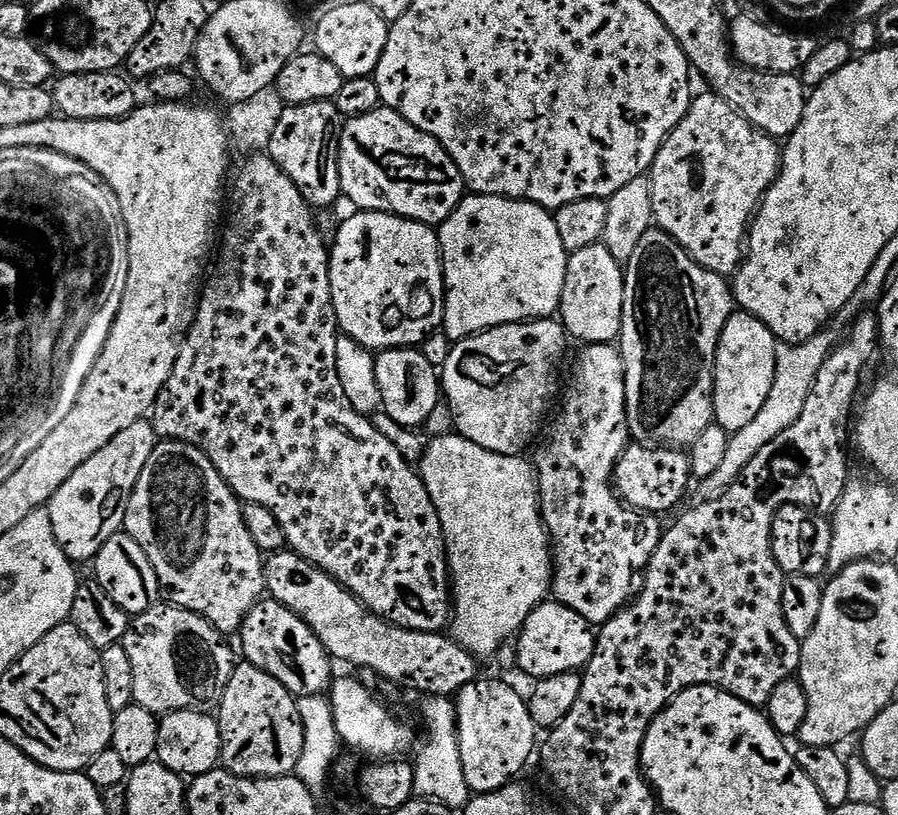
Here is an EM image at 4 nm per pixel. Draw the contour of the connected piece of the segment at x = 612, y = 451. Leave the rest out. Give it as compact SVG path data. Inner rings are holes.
M620 408L620 416L559 416L548 441L536 452L534 467L540 485L540 503L551 539L560 547L550 585L555 599L573 608L593 626L602 626L633 599L638 577L643 573L660 542L662 525L652 514L641 514L625 506L613 487L616 461L630 444L630 410Z

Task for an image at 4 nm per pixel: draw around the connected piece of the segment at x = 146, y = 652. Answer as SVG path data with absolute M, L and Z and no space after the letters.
M161 602L146 610L129 623L128 633L122 641L130 666L134 670L134 701L146 710L157 714L163 712L212 712L220 707L226 694L232 672L236 669L238 656L232 653L225 633L219 632L206 618L175 604Z

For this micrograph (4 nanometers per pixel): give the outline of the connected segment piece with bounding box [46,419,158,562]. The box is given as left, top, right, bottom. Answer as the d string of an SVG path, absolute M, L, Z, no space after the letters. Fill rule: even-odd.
M147 419L139 420L134 426L130 426L122 434L118 434L118 438L114 438L106 446L102 446L102 450L98 450L98 454L94 454L94 458L90 458L82 466L78 466L78 470L74 470L74 474L70 474L70 478L66 478L66 482L62 482L62 486L48 501L46 507L50 514L50 522L54 522L54 538L58 538L58 546L62 546L64 553L73 562L95 561L96 555L102 550L105 542L115 532L123 529L126 506L134 494L134 486L138 482L142 470L146 470L146 462L150 462L150 454L154 454L157 443L155 427Z

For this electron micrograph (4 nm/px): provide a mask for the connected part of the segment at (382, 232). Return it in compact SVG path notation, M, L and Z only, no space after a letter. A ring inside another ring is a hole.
M360 210L355 214L357 216L350 217L337 230L336 245L331 245L328 261L339 331L376 354L397 348L415 349L444 322L444 257L440 254L437 229L390 212ZM414 290L418 290L418 294L432 294L432 306L418 306L420 302L412 302ZM388 302L390 314L394 316L384 318L380 328L376 328L378 314L388 314ZM378 306L382 306L382 310L378 310ZM412 316L424 316L424 324L412 322ZM378 330L384 334L384 340L378 340Z

